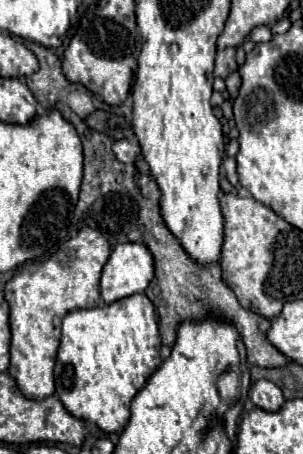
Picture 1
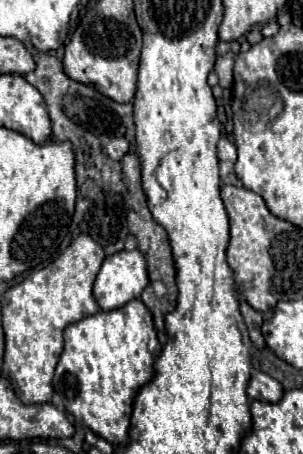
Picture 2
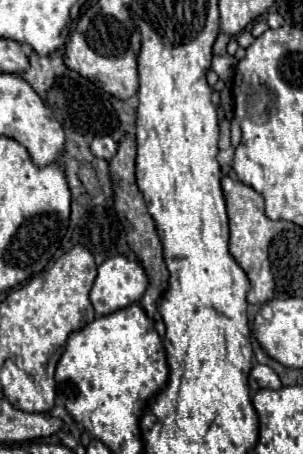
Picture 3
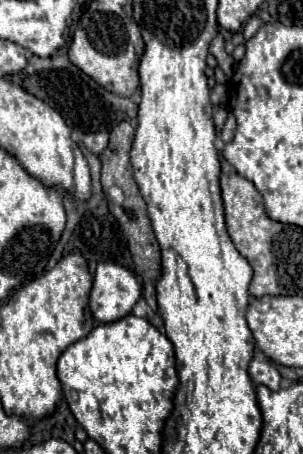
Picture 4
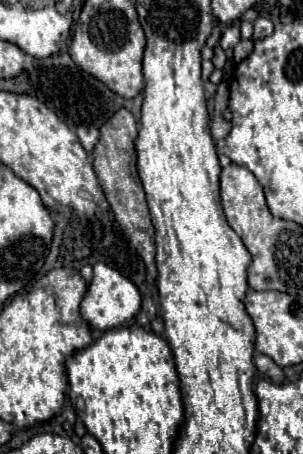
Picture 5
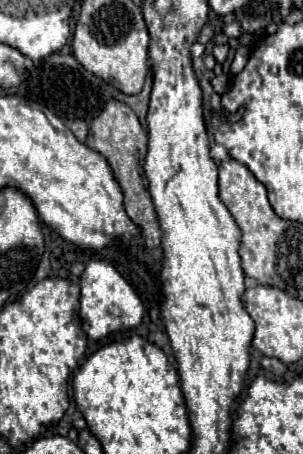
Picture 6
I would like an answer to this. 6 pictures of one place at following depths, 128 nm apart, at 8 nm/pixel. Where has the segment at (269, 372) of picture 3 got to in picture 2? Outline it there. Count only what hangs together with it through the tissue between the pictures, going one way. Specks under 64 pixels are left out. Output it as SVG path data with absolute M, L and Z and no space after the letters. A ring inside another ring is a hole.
M256 372L250 378L248 384L248 398L250 400L264 400L264 402L276 402L282 396L282 386L278 380L268 376L266 372Z

